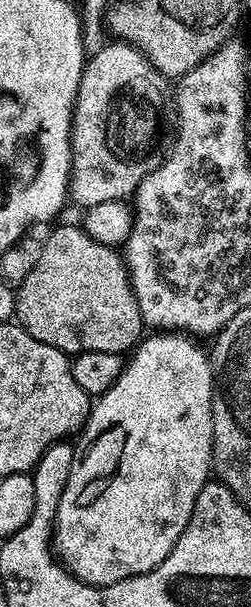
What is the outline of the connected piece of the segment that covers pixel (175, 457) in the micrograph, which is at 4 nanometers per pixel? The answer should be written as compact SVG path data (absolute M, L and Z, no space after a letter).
M149 333L132 348L127 362L122 366L120 374L89 408L89 414L80 428L81 443L89 447L76 456L75 462L69 467L69 476L65 482L63 493L55 501L55 514L51 520L51 543L59 556L60 562L82 583L91 587L106 587L112 583L123 581L132 575L142 575L155 569L171 553L175 541L187 529L189 519L195 509L195 501L203 485L210 478L213 462L213 401L215 398L215 372L210 356L185 333Z

